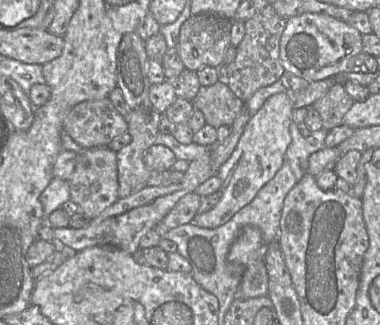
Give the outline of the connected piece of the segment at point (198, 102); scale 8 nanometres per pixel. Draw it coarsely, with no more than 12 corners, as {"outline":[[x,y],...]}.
{"outline":[[220,81],[191,102],[215,129],[231,127],[245,103]]}

